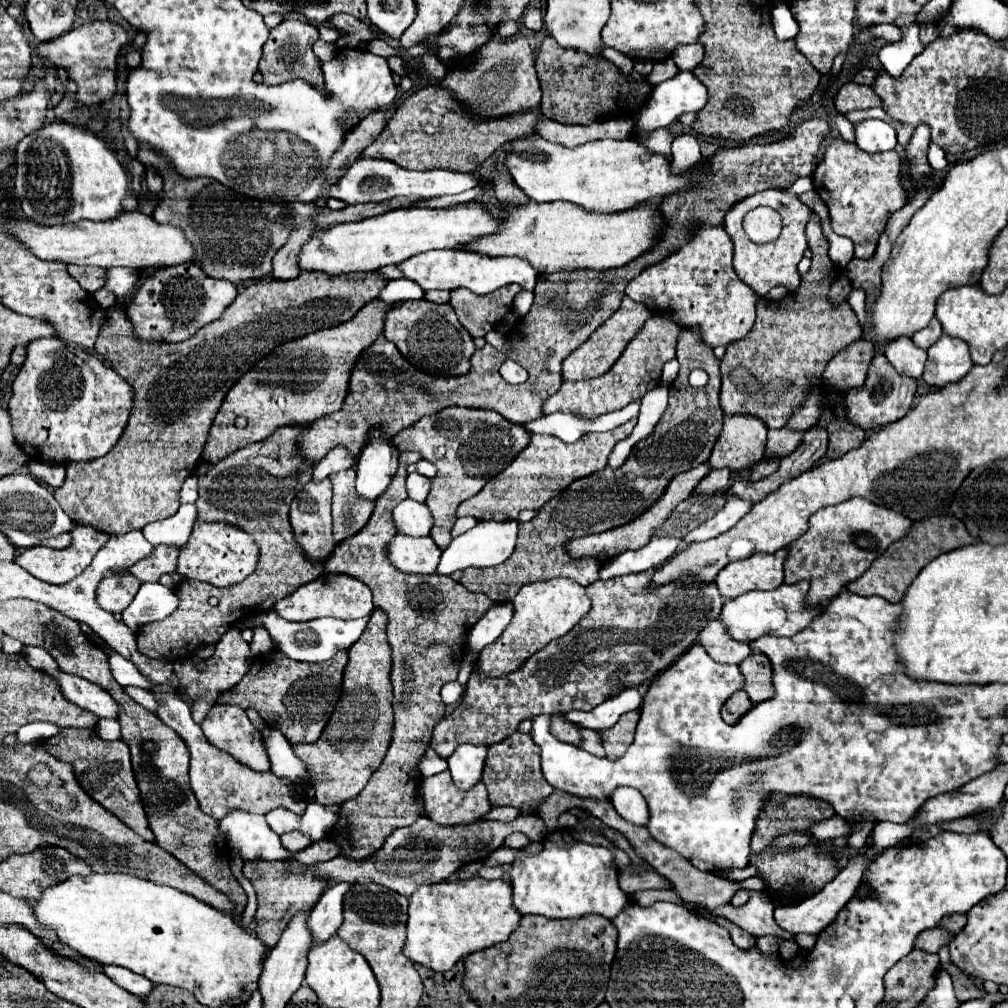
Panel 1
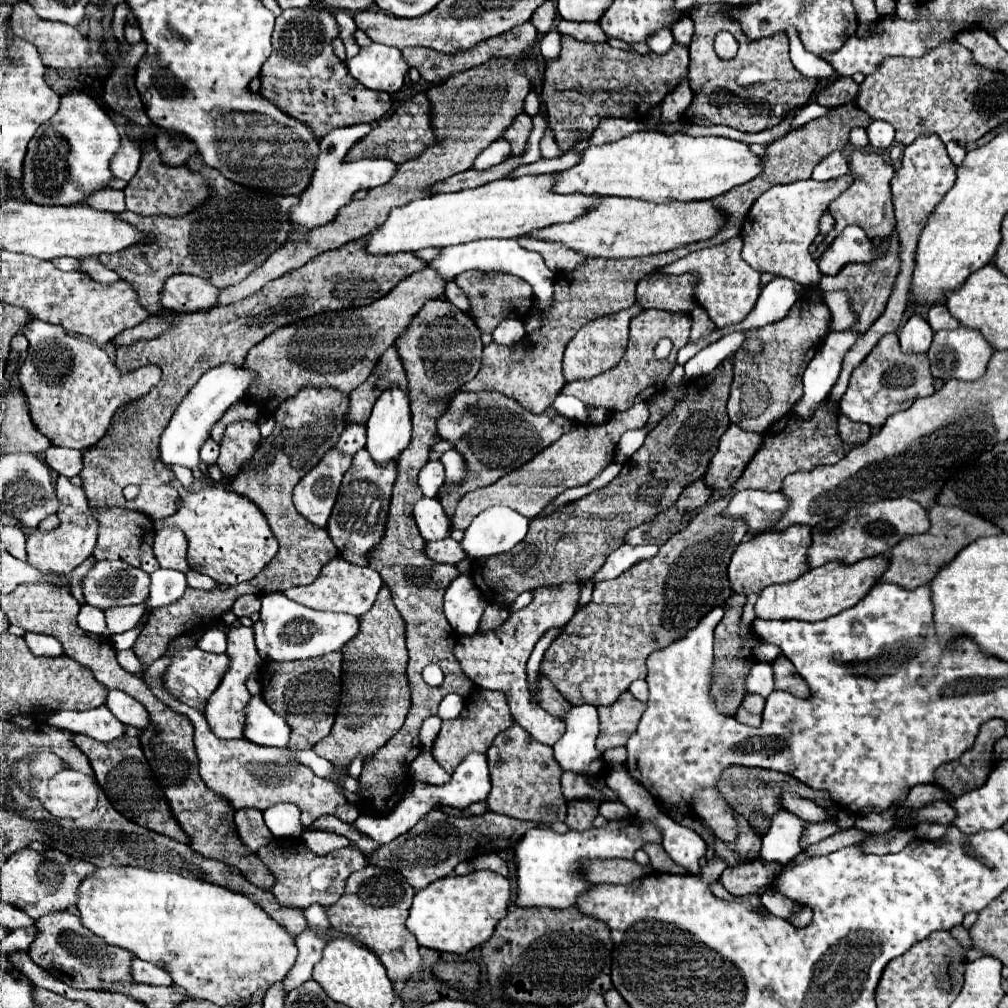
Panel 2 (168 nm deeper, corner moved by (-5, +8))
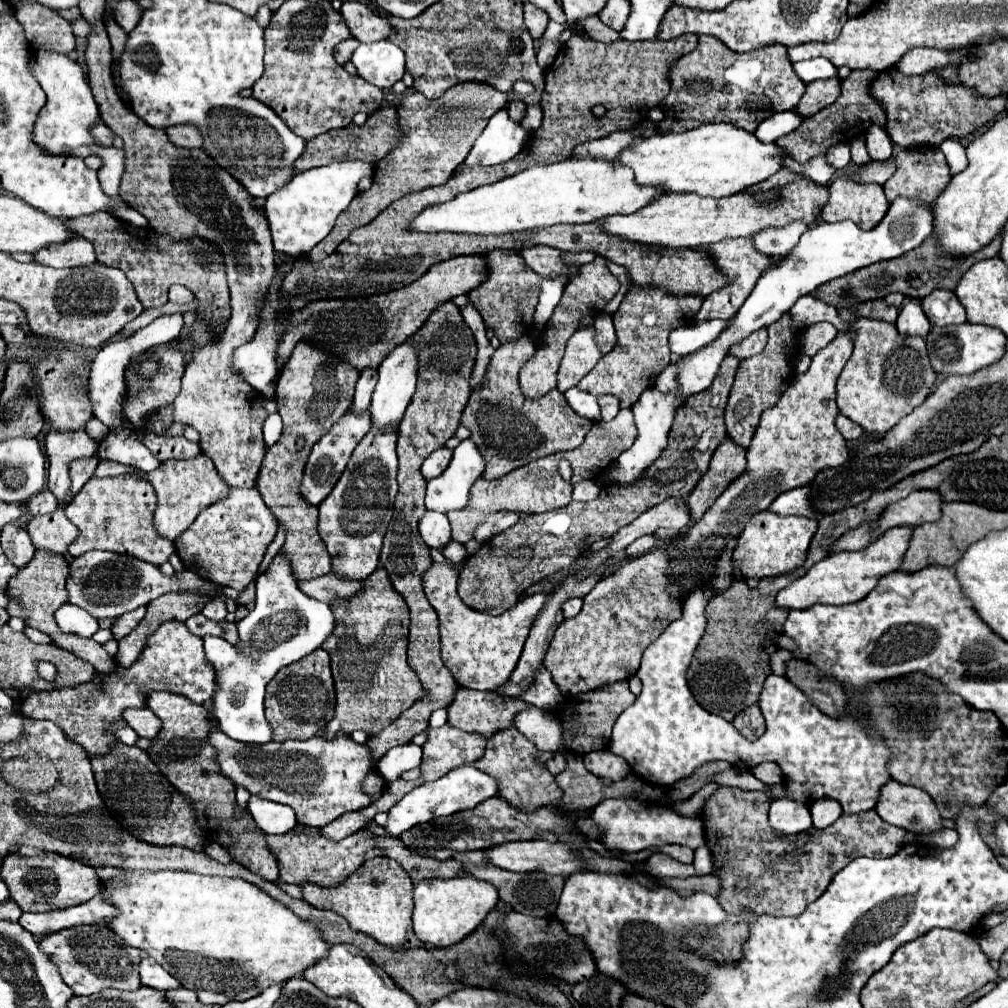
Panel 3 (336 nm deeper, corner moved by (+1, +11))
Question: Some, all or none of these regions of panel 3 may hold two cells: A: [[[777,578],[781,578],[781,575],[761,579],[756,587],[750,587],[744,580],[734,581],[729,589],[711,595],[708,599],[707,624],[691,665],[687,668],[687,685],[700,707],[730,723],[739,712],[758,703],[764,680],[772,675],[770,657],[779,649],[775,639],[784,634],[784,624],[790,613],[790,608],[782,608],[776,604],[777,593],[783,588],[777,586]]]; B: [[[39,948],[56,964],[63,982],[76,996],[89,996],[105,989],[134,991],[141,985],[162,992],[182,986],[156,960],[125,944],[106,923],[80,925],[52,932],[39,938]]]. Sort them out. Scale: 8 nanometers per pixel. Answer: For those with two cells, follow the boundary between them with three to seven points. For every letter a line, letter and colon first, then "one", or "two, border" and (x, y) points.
A: one
B: two, border (144, 954), (138, 964), (139, 981), (142, 984)

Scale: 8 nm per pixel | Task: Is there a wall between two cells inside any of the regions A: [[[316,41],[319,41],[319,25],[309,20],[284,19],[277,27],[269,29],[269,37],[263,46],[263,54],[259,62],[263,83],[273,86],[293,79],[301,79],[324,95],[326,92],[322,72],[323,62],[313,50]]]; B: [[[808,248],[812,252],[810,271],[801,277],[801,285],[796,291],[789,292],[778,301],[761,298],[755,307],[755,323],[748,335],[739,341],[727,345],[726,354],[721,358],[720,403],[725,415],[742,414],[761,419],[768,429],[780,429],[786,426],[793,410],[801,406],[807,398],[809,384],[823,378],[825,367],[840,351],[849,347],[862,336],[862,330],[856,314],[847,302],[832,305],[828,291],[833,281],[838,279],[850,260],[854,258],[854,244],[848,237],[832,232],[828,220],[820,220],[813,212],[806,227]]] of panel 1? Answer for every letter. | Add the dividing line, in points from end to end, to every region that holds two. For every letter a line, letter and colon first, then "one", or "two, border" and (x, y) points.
A: one
B: two, border (821, 220), (822, 232), (828, 240), (829, 259), (842, 271)

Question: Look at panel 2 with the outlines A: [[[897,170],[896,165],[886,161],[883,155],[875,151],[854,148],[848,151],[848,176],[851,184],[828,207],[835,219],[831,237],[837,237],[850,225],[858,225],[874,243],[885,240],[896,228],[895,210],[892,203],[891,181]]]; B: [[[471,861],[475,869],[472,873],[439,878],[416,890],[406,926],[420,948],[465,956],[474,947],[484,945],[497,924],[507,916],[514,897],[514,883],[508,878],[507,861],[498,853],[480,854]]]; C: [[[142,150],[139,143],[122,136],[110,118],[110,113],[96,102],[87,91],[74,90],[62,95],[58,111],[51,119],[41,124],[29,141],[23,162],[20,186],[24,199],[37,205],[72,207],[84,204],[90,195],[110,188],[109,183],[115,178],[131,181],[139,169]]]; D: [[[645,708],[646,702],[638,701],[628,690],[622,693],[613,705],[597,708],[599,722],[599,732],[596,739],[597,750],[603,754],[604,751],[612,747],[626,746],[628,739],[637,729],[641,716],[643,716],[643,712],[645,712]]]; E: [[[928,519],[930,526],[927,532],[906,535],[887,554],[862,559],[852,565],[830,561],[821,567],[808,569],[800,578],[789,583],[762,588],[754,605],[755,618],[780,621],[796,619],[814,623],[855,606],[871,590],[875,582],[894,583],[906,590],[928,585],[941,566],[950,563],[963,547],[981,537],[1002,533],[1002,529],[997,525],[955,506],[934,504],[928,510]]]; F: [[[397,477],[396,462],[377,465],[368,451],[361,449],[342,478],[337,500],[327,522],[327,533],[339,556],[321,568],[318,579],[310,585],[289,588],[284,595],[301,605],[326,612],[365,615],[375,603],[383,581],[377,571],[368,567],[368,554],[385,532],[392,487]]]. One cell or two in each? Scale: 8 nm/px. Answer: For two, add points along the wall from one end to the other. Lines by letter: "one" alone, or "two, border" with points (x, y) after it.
A: one
B: two, border (475, 870), (489, 869), (507, 877)
C: two, border (122, 136), (121, 145), (110, 161), (110, 169), (116, 177)
D: one
E: two, border (886, 554), (886, 566), (876, 578), (877, 581)
F: two, border (339, 556), (354, 564), (367, 566)

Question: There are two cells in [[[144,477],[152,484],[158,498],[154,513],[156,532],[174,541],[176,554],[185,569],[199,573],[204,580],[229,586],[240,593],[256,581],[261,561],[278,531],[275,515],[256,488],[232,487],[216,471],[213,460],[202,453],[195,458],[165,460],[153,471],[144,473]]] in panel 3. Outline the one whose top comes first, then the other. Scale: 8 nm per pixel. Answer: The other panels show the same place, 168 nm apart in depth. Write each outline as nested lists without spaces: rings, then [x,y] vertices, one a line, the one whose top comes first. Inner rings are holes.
[[[202,453],[195,458],[165,460],[153,471],[144,473],[144,477],[152,484],[158,498],[154,513],[156,532],[171,541],[179,538],[203,509],[227,497],[232,488],[216,471],[213,460]]]
[[[232,487],[227,497],[199,513],[191,526],[174,540],[174,548],[185,569],[241,593],[256,581],[261,561],[277,531],[278,521],[256,488]]]

